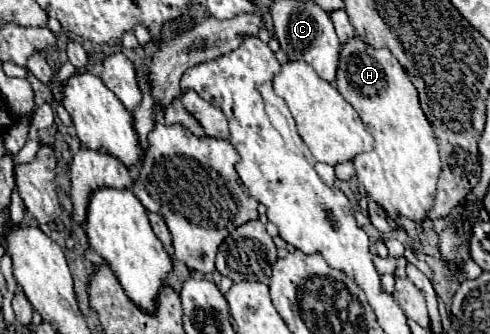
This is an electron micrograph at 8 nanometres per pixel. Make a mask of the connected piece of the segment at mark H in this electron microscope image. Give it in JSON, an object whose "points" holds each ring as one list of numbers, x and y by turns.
{"points":[[357,37,341,49,335,87,375,137,375,161,353,161,357,179,367,197,391,219,395,219,395,215,403,215,415,223,423,223,433,207,441,161,433,129,421,111,417,91,403,67,389,49,371,49]]}

